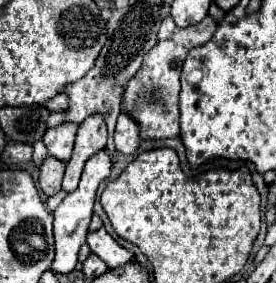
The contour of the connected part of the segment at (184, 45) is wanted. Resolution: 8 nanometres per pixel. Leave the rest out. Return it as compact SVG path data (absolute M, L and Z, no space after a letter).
M205 17L197 25L189 25L185 29L175 29L173 35L165 41L159 41L143 59L143 67L139 73L127 83L123 93L121 107L133 115L141 125L141 139L169 139L179 137L179 77L185 55L193 47L205 45L217 29L217 23L211 17Z

